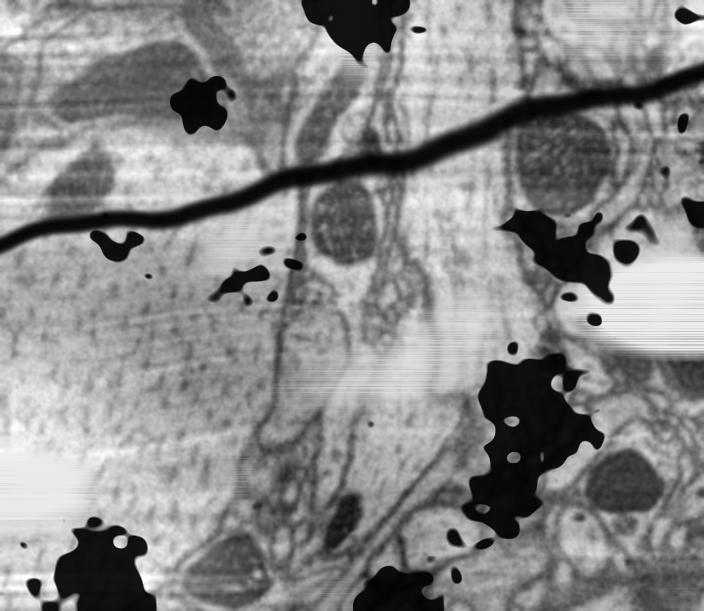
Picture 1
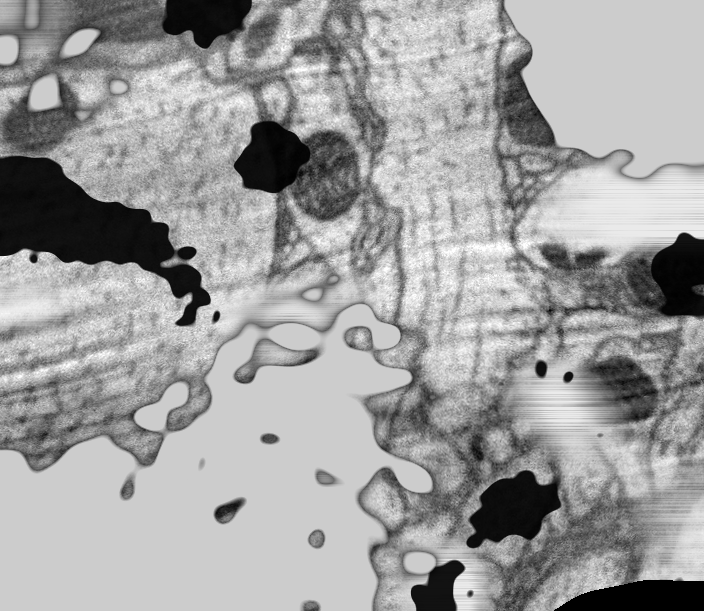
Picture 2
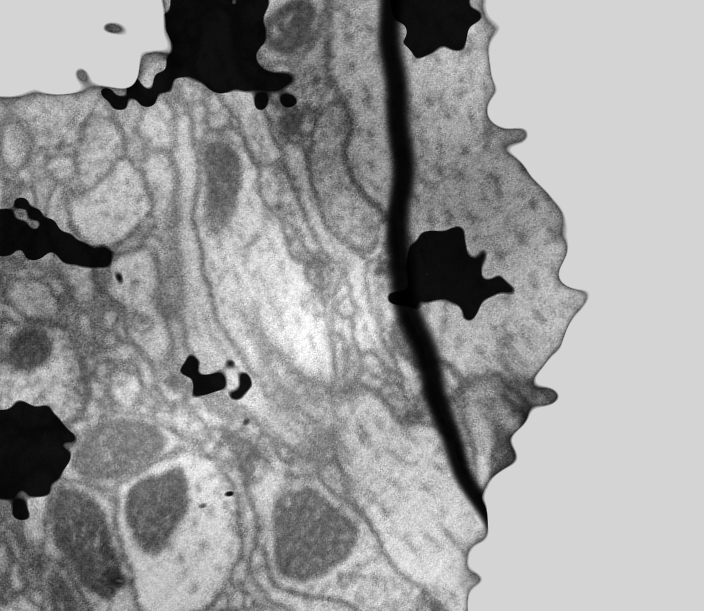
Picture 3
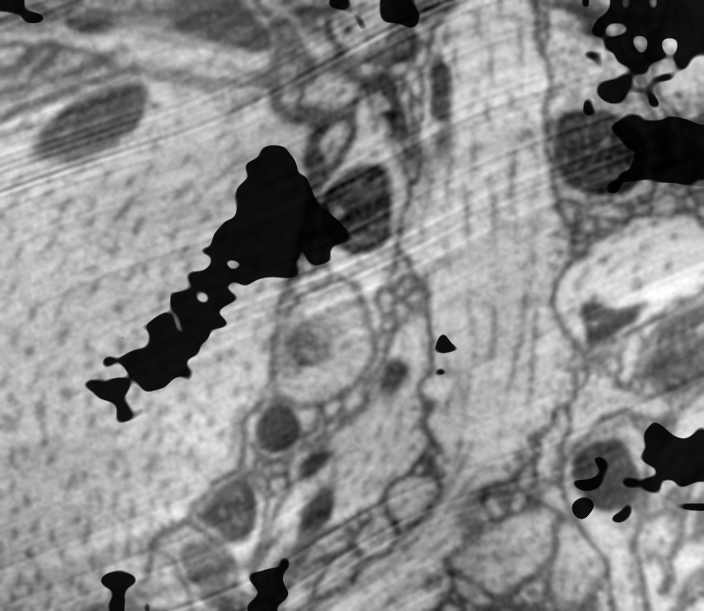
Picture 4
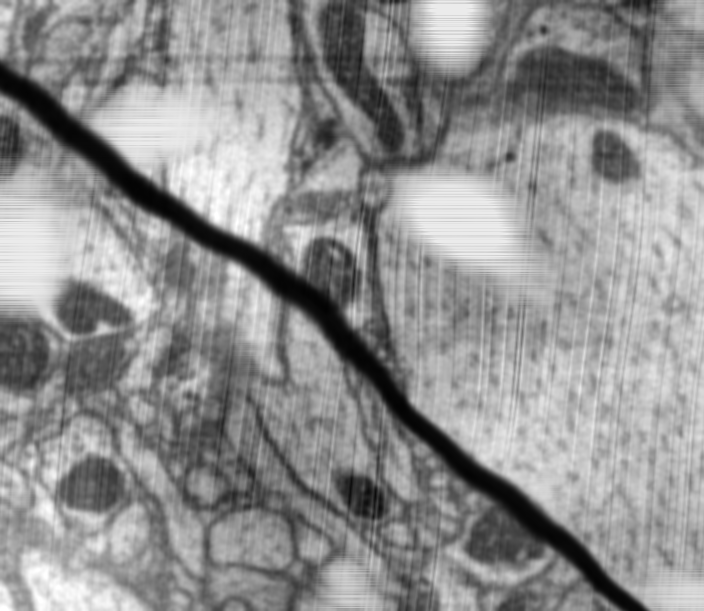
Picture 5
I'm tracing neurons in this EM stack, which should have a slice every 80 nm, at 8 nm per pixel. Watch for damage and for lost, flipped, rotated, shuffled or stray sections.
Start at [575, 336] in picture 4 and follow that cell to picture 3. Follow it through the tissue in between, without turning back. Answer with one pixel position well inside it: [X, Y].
[176, 518]

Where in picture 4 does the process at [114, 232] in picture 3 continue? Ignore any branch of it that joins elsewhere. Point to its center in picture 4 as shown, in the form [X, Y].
[410, 500]

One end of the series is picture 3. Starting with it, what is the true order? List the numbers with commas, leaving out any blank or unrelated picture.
3, 5, 1, 2, 4

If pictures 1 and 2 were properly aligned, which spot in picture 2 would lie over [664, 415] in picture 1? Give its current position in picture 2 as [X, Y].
[644, 329]

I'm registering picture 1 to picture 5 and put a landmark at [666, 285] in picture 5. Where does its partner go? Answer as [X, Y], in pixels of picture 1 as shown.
[28, 260]

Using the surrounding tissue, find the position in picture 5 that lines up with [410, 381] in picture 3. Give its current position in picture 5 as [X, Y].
[294, 241]

